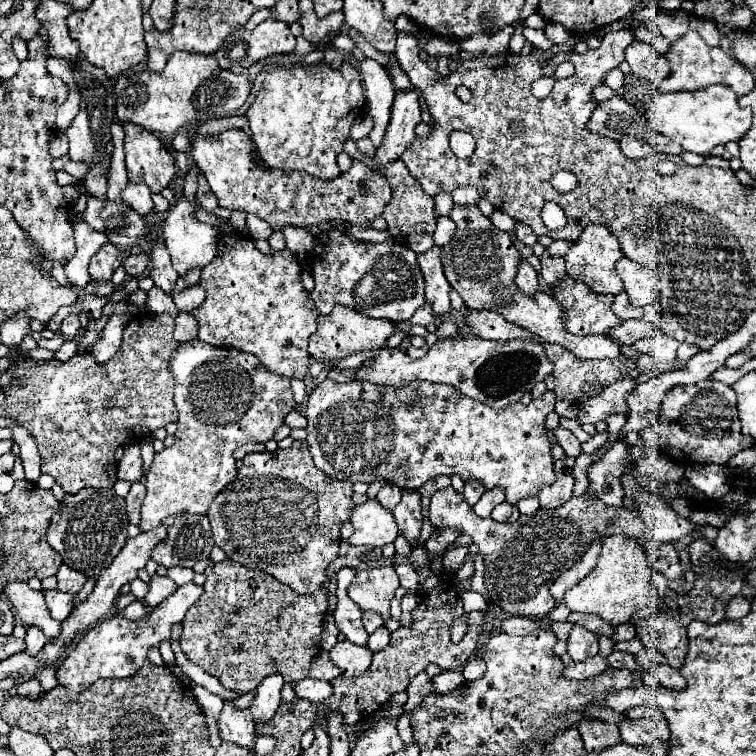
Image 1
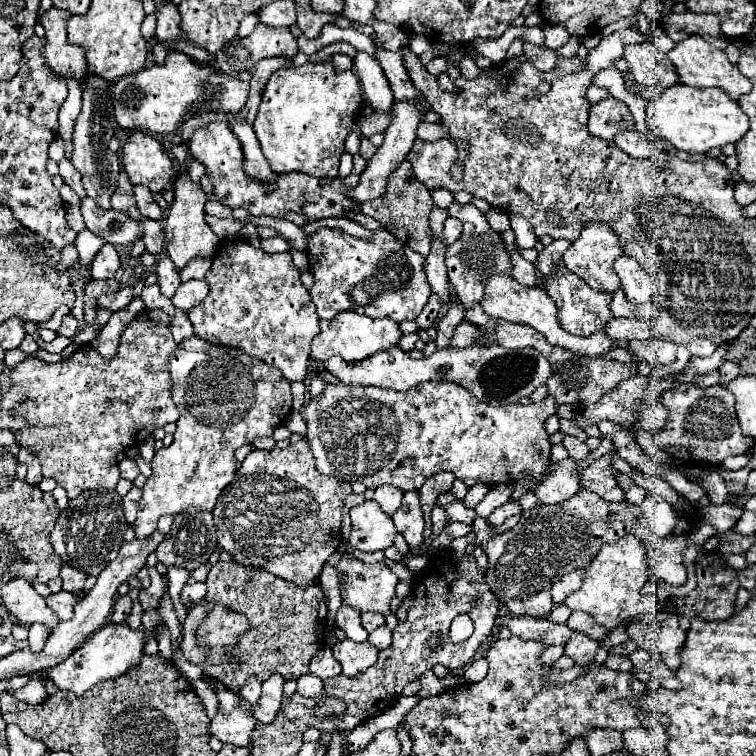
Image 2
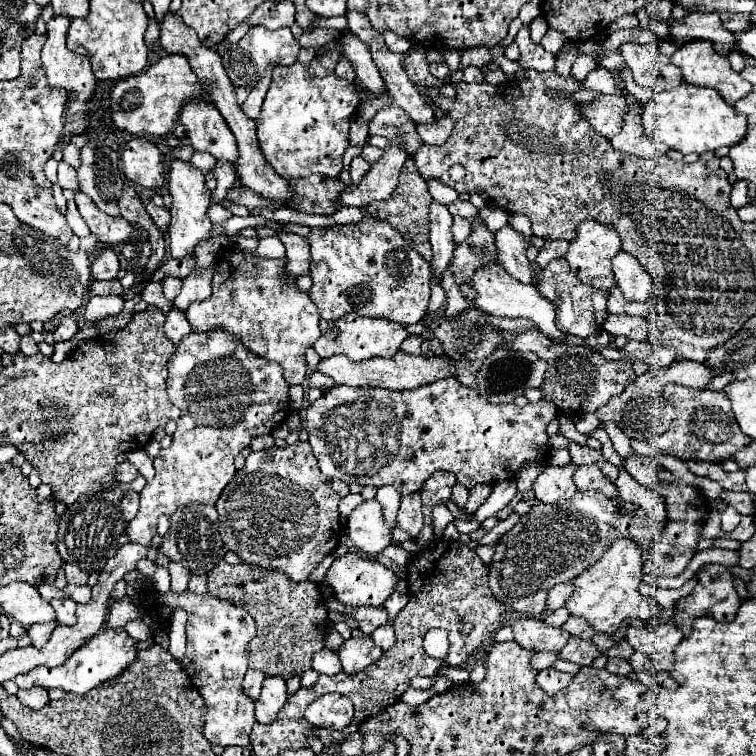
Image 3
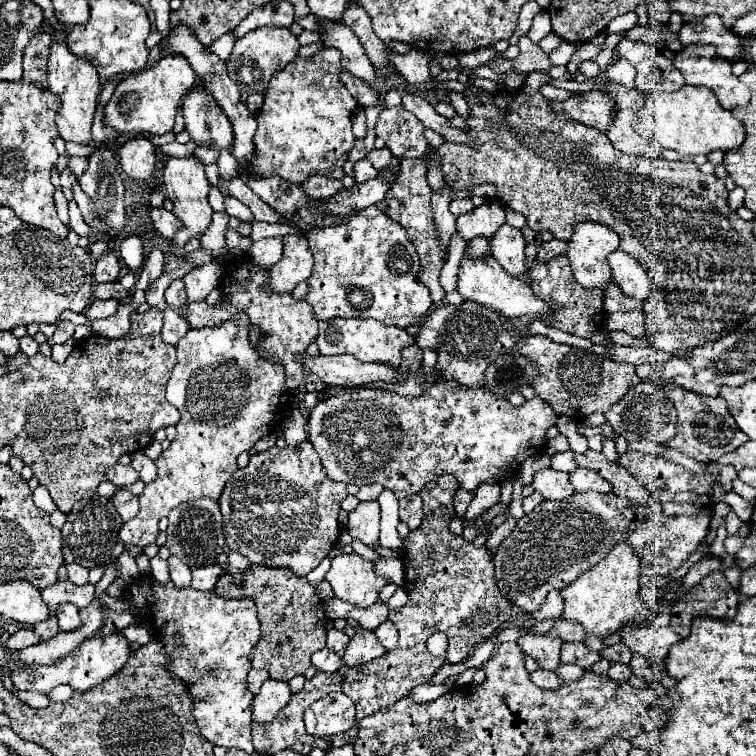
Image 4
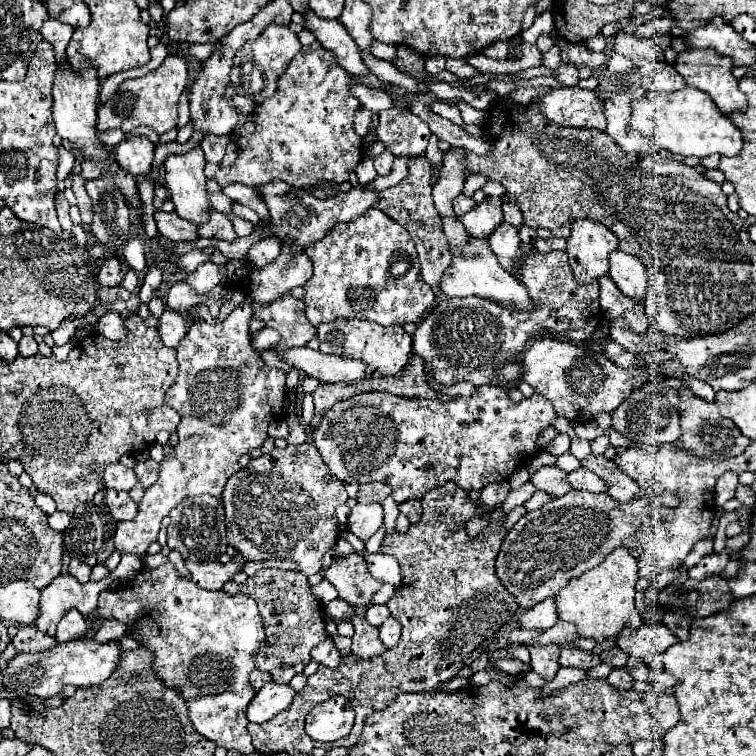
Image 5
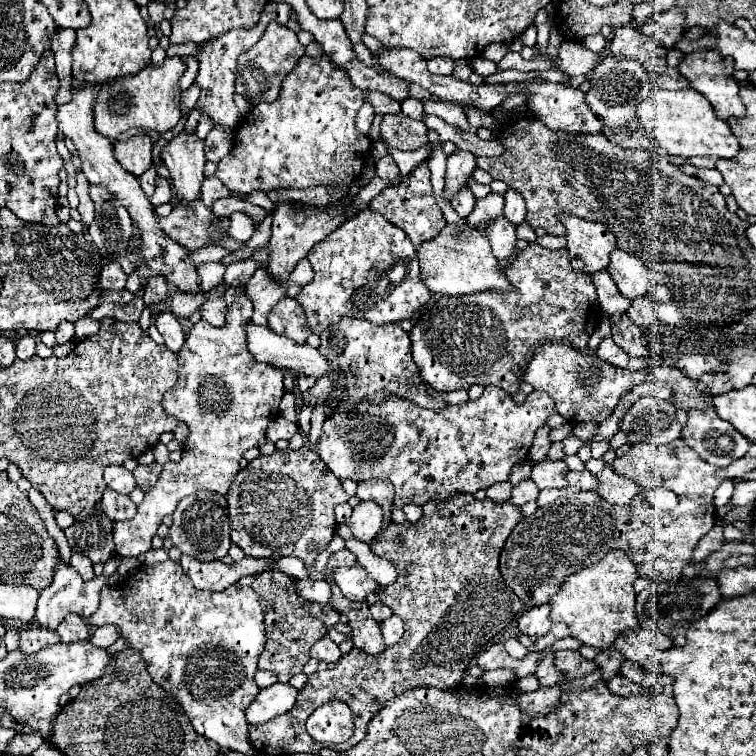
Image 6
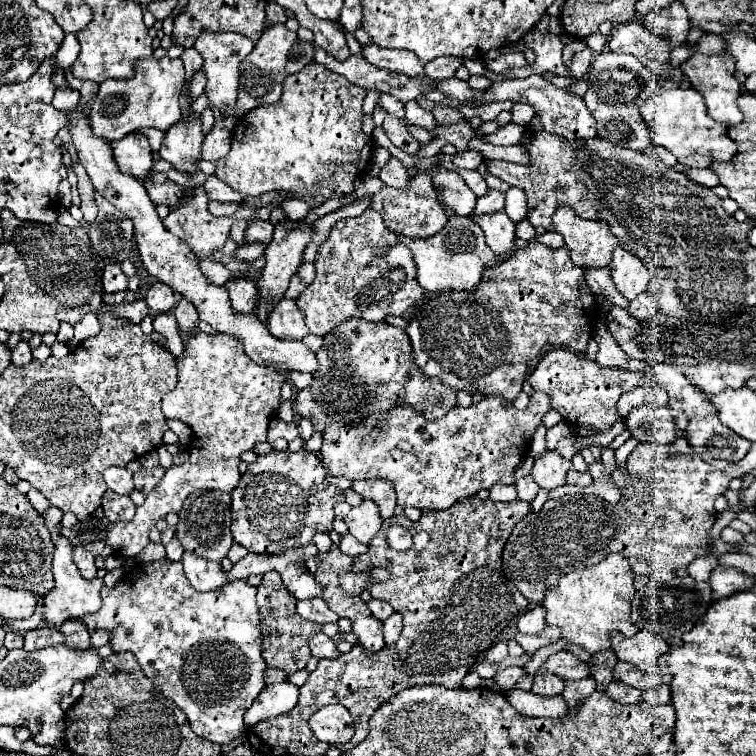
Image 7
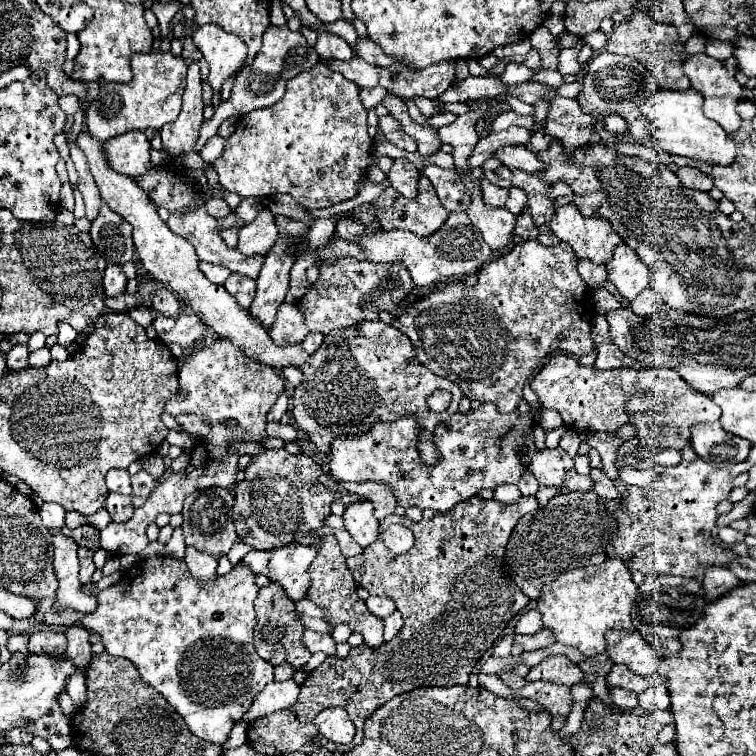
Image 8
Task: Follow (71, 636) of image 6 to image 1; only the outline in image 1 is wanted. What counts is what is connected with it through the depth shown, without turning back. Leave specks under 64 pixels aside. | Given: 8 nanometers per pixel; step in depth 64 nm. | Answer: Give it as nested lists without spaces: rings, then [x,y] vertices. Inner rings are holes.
[[[46,590],[44,592],[46,596],[46,604],[50,608],[50,614],[56,618],[56,620],[66,620],[74,608],[74,594],[66,594],[66,592],[60,592],[60,590]]]

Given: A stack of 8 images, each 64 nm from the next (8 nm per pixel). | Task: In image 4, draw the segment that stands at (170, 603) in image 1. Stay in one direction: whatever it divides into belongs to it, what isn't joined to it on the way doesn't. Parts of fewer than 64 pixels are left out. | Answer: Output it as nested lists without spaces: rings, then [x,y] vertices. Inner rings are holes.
[[[204,566],[204,568],[194,568],[192,570],[192,584],[196,586],[196,590],[214,590],[216,582],[222,574],[226,574],[228,570],[220,568],[220,566]],[[116,632],[116,634],[110,634],[106,638],[94,636],[94,638],[84,640],[64,660],[58,660],[58,662],[46,664],[46,666],[38,666],[38,668],[36,666],[14,668],[10,678],[12,678],[16,690],[36,690],[42,694],[48,694],[58,684],[70,684],[74,690],[90,690],[96,684],[114,676],[118,672],[118,668],[122,668],[126,664],[128,654],[130,654],[130,646],[128,646],[128,640],[124,638],[124,634]]]

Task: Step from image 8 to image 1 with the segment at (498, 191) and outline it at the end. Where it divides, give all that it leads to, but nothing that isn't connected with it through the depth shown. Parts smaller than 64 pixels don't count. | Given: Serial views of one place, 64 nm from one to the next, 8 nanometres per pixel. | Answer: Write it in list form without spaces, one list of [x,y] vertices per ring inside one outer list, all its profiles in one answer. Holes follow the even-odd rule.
[[[494,210],[492,214],[490,214],[490,222],[498,228],[498,230],[502,230],[502,232],[512,232],[514,230],[514,218],[510,218],[506,212],[502,212],[502,210]],[[448,216],[438,218],[438,226],[436,226],[436,232],[434,232],[434,242],[438,246],[444,246],[446,242],[452,240],[454,232],[456,232],[456,224]]]

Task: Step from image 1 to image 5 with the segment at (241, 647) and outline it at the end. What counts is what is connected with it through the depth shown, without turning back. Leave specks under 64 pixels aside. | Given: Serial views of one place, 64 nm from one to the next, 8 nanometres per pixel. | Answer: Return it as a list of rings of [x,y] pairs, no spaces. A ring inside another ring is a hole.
[[[260,570],[244,584],[230,582],[230,586],[224,586],[224,592],[244,592],[258,602],[264,618],[266,640],[260,648],[260,654],[256,656],[256,668],[270,672],[274,682],[278,684],[288,684],[296,674],[300,674],[310,662],[310,650],[318,646],[318,642],[324,642],[324,638],[328,638],[324,630],[326,620],[322,614],[322,606],[310,594],[310,584],[304,574],[284,570]]]

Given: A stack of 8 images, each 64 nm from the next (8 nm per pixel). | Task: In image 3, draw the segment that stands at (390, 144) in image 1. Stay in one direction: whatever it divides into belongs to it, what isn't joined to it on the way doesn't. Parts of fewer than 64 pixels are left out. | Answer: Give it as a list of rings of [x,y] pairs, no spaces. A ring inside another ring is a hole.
[[[388,146],[382,160],[372,164],[370,174],[366,174],[366,178],[362,178],[360,184],[348,186],[340,194],[338,198],[340,204],[364,208],[376,200],[390,198],[390,194],[396,188],[404,160],[406,160],[406,152],[402,150],[402,146]]]

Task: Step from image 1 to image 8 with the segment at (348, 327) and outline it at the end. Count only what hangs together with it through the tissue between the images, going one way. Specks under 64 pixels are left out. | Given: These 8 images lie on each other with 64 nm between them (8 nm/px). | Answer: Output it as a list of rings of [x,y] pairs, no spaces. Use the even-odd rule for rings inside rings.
[[[380,320],[364,322],[362,326],[346,330],[334,330],[324,336],[322,346],[310,356],[306,370],[304,366],[300,370],[304,380],[292,392],[290,410],[296,428],[316,444],[320,454],[328,456],[330,442],[336,436],[366,434],[376,422],[394,422],[406,414],[414,414],[420,426],[420,460],[426,466],[434,466],[442,458],[434,444],[434,428],[456,412],[462,392],[458,384],[430,374],[430,370],[416,362],[412,342],[400,330]],[[434,390],[452,392],[452,404],[442,414],[432,412],[426,404],[426,398]]]

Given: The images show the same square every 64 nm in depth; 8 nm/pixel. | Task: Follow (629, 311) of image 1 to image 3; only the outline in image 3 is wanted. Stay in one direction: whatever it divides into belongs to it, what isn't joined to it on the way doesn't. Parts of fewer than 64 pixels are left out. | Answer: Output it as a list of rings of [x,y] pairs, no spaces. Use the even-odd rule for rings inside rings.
[[[614,286],[614,290],[610,290],[610,296],[608,296],[608,312],[610,314],[636,314],[636,310],[644,312],[644,306],[634,306],[634,304],[630,306],[624,300],[624,296],[622,296],[622,292],[620,292],[618,286]]]

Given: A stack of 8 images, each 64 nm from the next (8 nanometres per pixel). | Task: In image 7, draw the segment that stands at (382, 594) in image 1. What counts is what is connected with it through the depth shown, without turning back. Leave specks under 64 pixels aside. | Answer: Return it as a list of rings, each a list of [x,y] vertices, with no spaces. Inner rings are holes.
[[[344,574],[342,578],[342,588],[348,592],[348,594],[360,594],[362,590],[368,588],[368,576],[366,574]]]

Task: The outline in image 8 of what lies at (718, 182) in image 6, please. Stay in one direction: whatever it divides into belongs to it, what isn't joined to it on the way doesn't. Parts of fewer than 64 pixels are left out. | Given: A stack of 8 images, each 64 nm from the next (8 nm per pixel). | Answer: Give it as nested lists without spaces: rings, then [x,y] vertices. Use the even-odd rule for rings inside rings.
[[[678,168],[676,170],[676,176],[678,180],[682,182],[684,188],[690,188],[690,190],[700,190],[700,192],[708,192],[712,190],[712,182],[710,178],[706,178],[700,170],[690,170],[690,168]]]

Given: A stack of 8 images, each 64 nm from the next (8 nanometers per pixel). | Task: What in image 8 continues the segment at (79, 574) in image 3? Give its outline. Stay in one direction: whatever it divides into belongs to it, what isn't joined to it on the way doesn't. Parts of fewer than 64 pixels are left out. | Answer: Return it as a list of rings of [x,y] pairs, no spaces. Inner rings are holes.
[[[80,548],[78,550],[78,556],[80,556],[80,582],[82,584],[90,582],[92,574],[96,570],[96,566],[92,562],[92,554],[94,554],[94,550],[90,550],[90,548]]]

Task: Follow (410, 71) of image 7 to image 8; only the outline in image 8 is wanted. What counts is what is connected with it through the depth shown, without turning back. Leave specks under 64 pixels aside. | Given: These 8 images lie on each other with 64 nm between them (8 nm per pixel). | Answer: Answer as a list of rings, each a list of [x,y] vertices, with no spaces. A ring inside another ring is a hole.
[[[358,38],[354,48],[356,48],[354,50],[356,56],[366,60],[368,64],[376,64],[376,66],[392,66],[394,64],[394,58],[386,56],[384,50],[376,42],[372,42],[370,38]]]

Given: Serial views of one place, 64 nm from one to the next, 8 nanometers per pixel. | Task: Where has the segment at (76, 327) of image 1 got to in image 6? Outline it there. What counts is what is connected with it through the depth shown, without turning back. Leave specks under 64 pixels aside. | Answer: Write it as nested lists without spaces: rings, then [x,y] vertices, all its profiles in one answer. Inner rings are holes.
[[[62,322],[62,326],[58,326],[58,330],[56,330],[56,342],[66,344],[72,338],[74,338],[74,324],[72,322]]]

